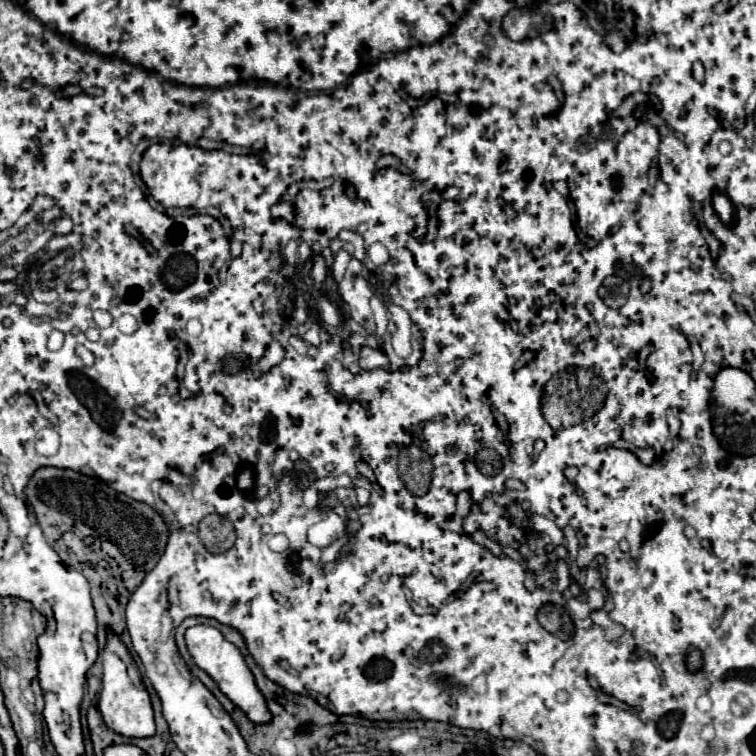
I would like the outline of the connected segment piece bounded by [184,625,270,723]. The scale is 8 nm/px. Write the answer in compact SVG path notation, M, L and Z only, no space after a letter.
M194 625L186 631L184 635L186 639L186 647L194 659L194 663L206 671L220 687L220 691L232 701L236 703L254 723L268 723L270 721L270 711L266 711L266 703L262 693L258 691L254 677L250 673L250 669L246 667L246 661L242 657L242 653L238 651L238 647L234 647L230 641L226 641L222 637L222 633L210 625Z

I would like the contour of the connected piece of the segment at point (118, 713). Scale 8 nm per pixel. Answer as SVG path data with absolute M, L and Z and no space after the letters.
M108 633L104 653L102 653L102 663L104 663L104 679L102 679L102 691L98 699L98 709L104 717L104 723L124 735L124 737L150 737L154 735L154 715L152 715L152 705L148 691L142 685L138 667L126 649L126 645L118 639L118 635Z

